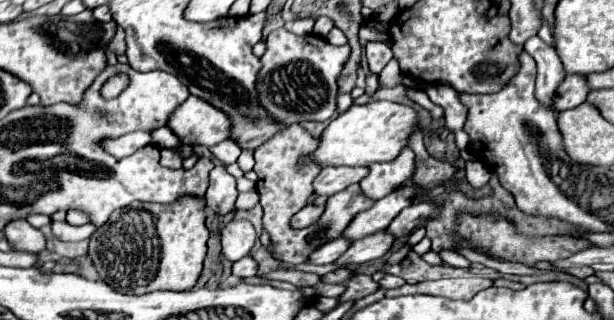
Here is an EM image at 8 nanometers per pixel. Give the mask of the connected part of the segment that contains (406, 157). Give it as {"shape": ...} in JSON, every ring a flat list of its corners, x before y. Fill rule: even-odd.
{"shape":[[409,144,398,154,398,158,386,162,386,164,370,164,368,174,360,180,362,192,372,200,384,198,396,186,404,184,406,178,410,178,412,170,414,170,415,158,416,154]]}

